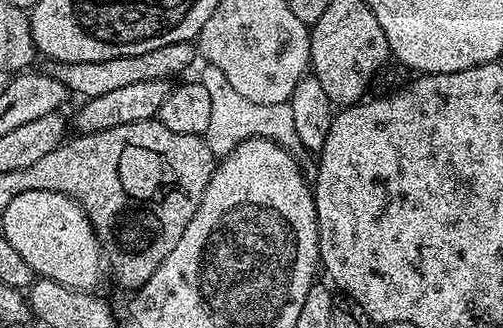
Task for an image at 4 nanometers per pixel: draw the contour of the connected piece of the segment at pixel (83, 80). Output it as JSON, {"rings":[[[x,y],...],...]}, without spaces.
{"rings":[[[193,42],[169,43],[155,51],[146,51],[142,55],[122,55],[122,59],[102,59],[98,63],[66,63],[54,61],[50,65],[50,75],[68,88],[69,94],[80,96],[80,99],[107,95],[121,87],[147,81],[168,81],[179,73],[184,73],[198,61],[198,49]]]}

